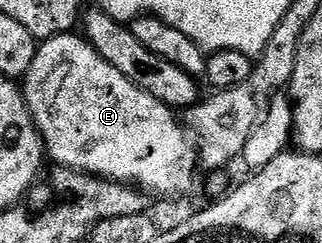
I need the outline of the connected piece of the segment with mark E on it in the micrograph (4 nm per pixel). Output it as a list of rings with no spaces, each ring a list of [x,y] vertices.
[[[65,33],[43,40],[37,46],[34,61],[24,75],[22,90],[32,120],[36,122],[36,129],[44,140],[47,158],[51,162],[53,159],[57,168],[131,185],[160,199],[176,199],[195,189],[198,147],[186,134],[181,120],[180,123],[176,120],[177,112],[150,97],[150,93],[138,89],[134,81],[126,81],[126,77],[122,77],[122,73],[118,73],[118,69],[107,63],[79,34]]]

